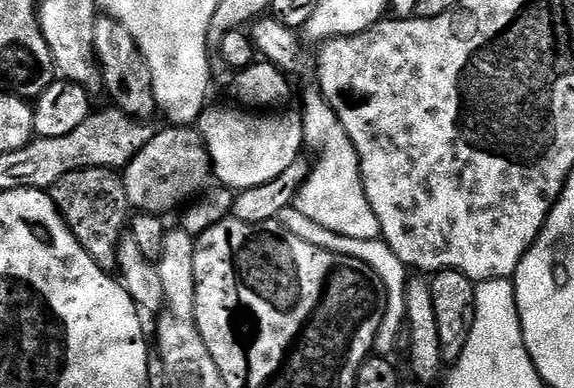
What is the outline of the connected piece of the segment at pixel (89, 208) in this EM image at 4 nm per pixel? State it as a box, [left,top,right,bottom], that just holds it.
[47,168,131,271]

